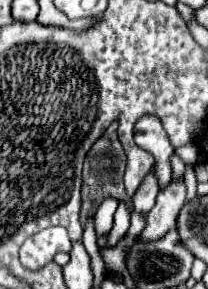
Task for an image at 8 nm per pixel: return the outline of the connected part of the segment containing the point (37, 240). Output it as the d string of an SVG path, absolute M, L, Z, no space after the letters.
M52 226L46 228L38 234L34 234L32 238L28 238L22 248L20 248L20 262L30 268L36 270L44 264L48 264L56 252L70 252L72 244L68 238L68 230L64 230L62 226Z

